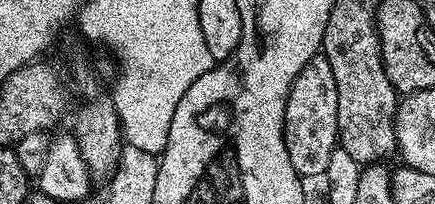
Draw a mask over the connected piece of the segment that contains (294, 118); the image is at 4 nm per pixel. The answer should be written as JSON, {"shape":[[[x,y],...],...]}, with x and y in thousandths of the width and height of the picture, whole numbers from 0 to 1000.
{"shape":[[[738,265],[713,289],[708,324],[690,343],[680,402],[671,402],[671,441],[657,485],[653,559],[653,637],[648,642],[662,716],[662,775],[671,814],[697,873],[738,868],[749,838],[763,745],[777,706],[777,485],[772,480],[772,377],[763,368],[763,324],[754,324],[754,284]]]}

